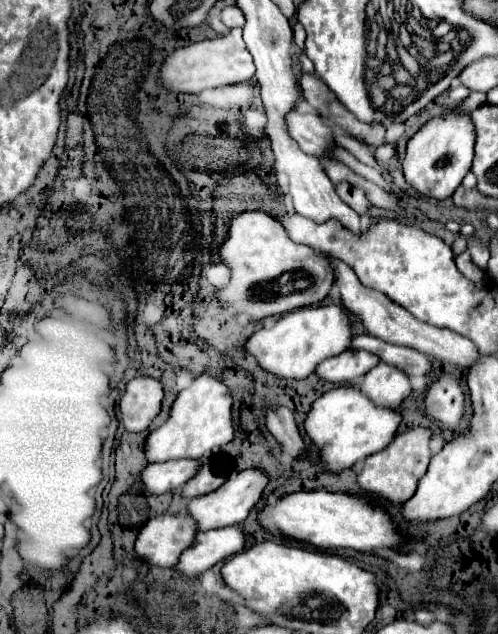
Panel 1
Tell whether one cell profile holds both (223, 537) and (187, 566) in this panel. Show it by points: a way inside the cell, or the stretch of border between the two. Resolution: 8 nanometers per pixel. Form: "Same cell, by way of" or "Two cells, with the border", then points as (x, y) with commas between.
Same cell, by way of (210, 557)

